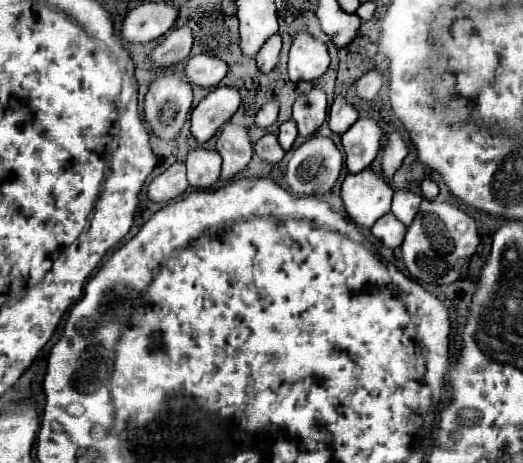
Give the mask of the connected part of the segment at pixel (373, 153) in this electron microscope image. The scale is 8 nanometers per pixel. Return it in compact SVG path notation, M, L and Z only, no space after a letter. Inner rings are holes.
M371 117L357 119L341 135L341 143L343 143L345 155L347 155L345 163L351 173L359 173L373 163L373 159L377 157L379 147L381 147L381 135L383 135L381 127Z

